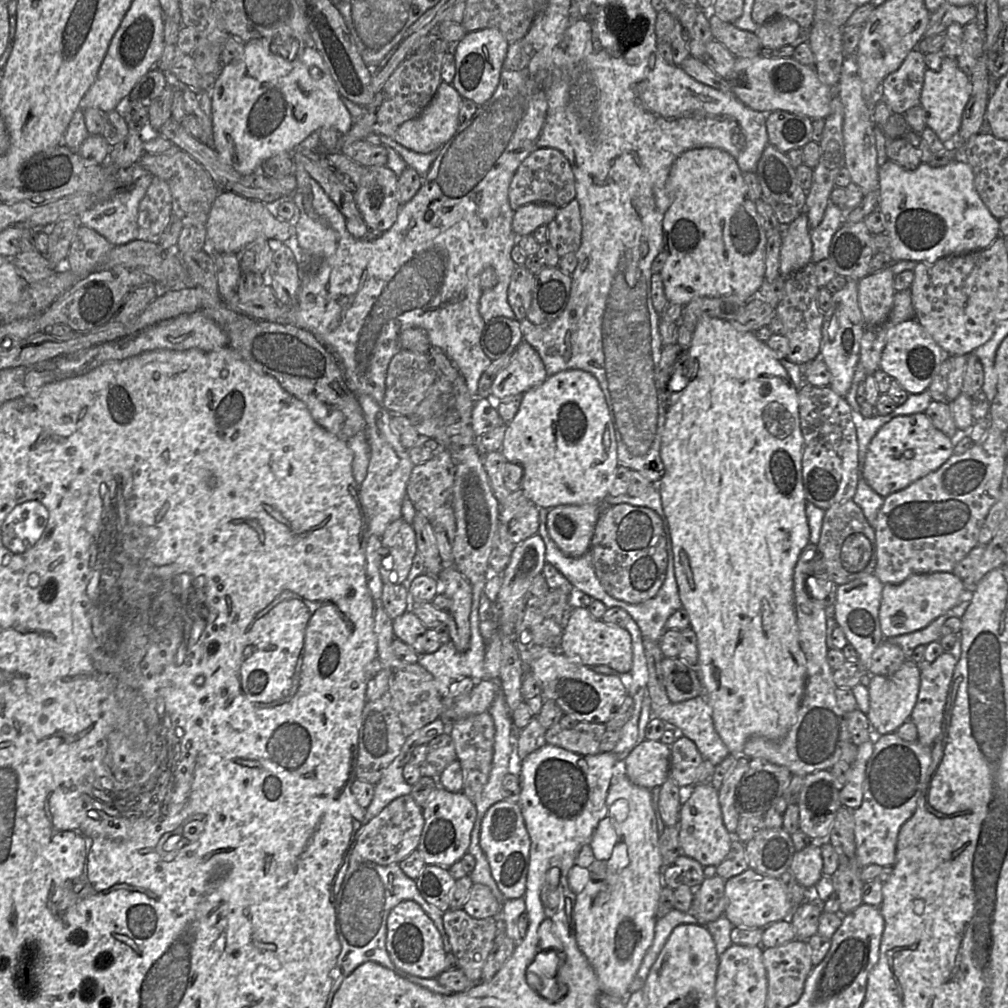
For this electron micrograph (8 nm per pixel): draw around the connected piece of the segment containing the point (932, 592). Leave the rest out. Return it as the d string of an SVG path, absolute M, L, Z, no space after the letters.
M952 572L915 574L900 584L884 584L879 608L880 629L884 639L921 630L965 600L963 580Z

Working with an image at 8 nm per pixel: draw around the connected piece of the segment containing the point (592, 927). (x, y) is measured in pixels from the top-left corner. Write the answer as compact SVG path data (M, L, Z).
M617 772L610 785L606 798L606 816L617 835L617 841L627 847L629 864L619 873L609 875L607 861L595 868L584 889L576 895L573 920L576 942L594 969L603 993L627 998L629 986L651 946L657 920L656 909L664 884L662 881L662 858L659 849L657 821L652 807L651 791L633 784L622 772Z

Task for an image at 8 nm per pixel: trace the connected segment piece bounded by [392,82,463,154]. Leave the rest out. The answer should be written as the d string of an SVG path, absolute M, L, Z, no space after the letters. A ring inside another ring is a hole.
M440 83L430 103L415 118L402 123L393 140L400 145L417 153L430 153L440 149L455 134L459 125L459 111L463 98L458 94L451 83Z

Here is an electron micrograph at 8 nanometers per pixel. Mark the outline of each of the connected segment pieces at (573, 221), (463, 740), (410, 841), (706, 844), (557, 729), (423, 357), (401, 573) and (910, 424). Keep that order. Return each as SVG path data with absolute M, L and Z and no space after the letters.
M576 198L558 209L555 218L547 224L548 242L559 257L579 249L581 245L581 215Z
M489 711L472 715L448 725L448 731L454 741L457 760L464 774L462 792L474 803L486 785L492 767L495 725Z
M410 794L400 796L364 823L350 857L356 861L369 861L382 866L398 864L418 849L423 826L423 809L416 804Z
M711 784L679 788L687 790L687 800L681 805L679 819L681 852L703 867L718 866L729 853L731 841L734 838L724 826L718 791Z
M578 722L574 728L566 729L557 723L546 730L545 739L548 744L580 755L595 755L600 753L605 731L605 724Z
M400 350L387 369L383 407L391 415L409 417L437 378L428 354Z
M403 518L393 521L381 536L379 572L385 584L403 584L417 552L412 524Z
M924 412L897 416L884 424L871 439L860 476L885 498L937 470L952 456L953 447L951 438L936 429Z

